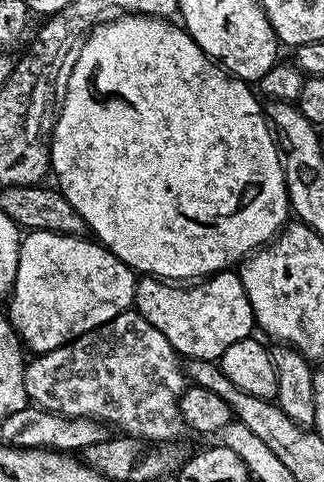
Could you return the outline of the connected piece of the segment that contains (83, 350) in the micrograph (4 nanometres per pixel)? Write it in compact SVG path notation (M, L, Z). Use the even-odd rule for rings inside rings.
M136 310L32 359L25 365L25 390L29 404L45 412L114 424L122 433L149 442L160 432L162 441L173 442L183 429L177 405L187 387L182 361L171 342Z

